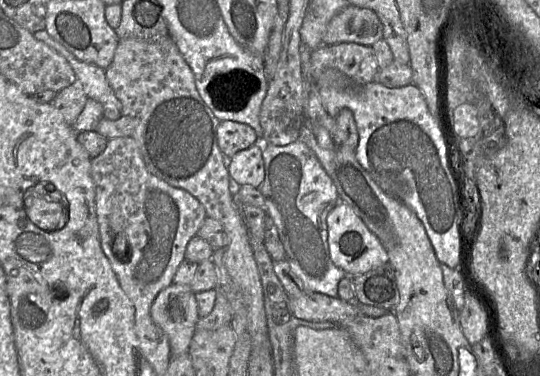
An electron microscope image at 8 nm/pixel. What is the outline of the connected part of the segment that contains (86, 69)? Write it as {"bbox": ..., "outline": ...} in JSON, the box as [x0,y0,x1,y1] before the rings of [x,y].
{"bbox":[34,29,126,115],"outline":[[[46,29],[35,32],[34,36],[36,39],[46,43],[70,63],[88,98],[98,101],[105,108],[116,108],[121,111],[122,115],[126,115],[121,102],[107,80],[106,72],[103,68],[79,60],[62,44],[53,39]]]}

